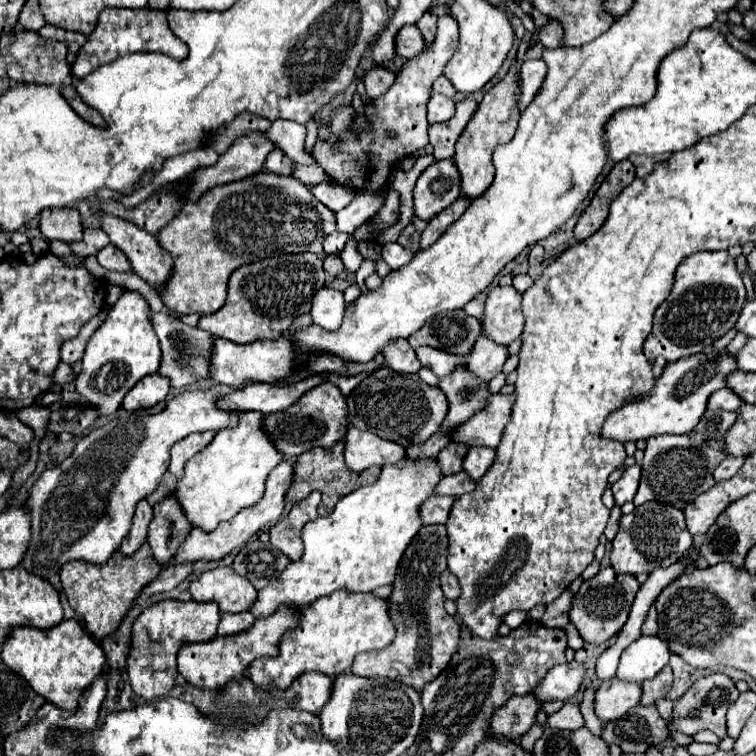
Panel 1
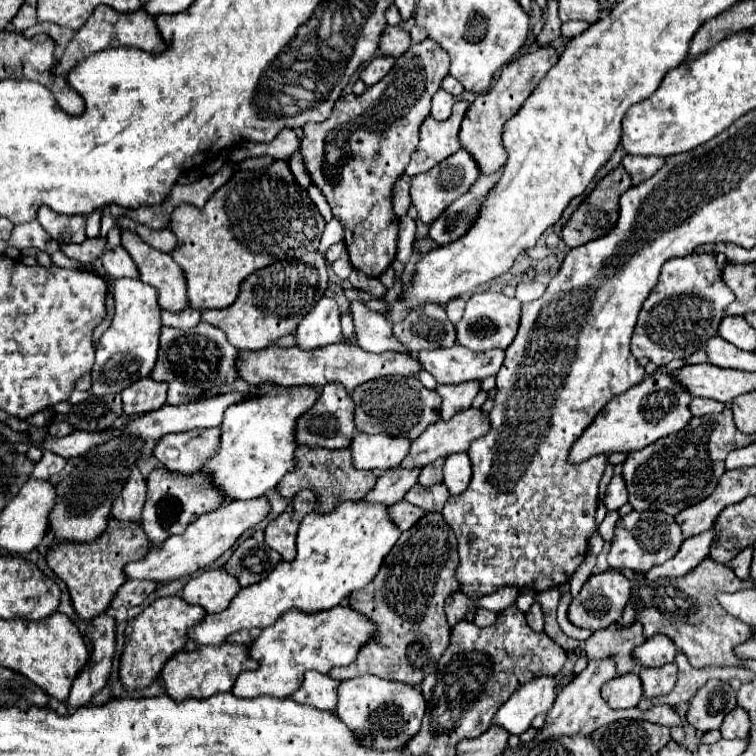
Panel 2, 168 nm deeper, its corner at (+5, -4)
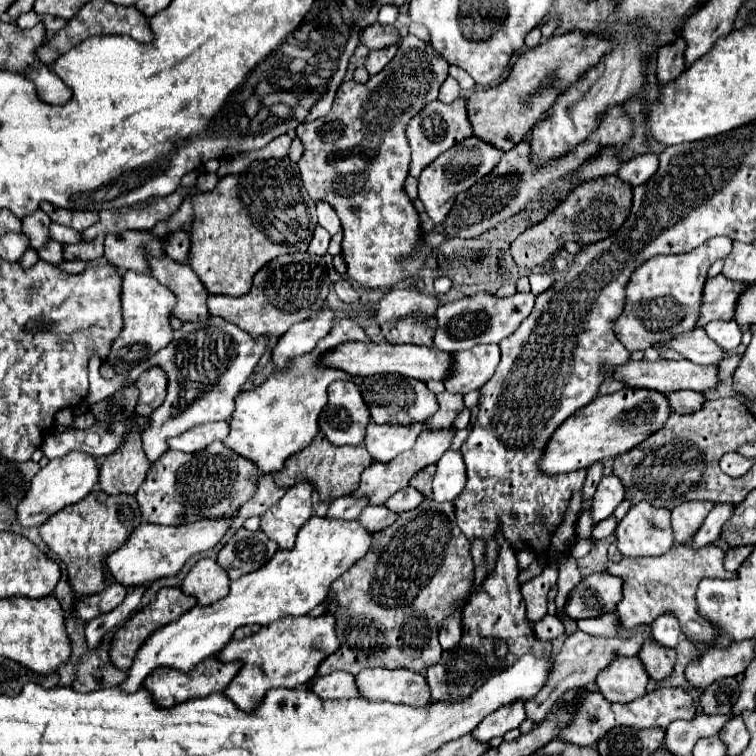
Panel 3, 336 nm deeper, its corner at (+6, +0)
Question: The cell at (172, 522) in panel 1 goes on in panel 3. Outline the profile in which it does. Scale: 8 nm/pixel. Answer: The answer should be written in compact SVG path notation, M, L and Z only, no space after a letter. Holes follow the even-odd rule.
M212 443L204 451L198 451L194 455L186 455L180 451L166 451L158 461L152 463L144 483L140 485L136 493L136 501L140 505L142 519L146 523L154 525L182 525L196 517L232 517L238 513L238 509L256 493L258 485L258 471L246 463L240 455L234 455L234 451L226 451L224 443Z

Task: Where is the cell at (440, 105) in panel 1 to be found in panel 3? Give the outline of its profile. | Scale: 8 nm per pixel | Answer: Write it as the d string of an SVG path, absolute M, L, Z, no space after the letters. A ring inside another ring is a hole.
M448 77L448 79L444 81L444 85L440 87L440 95L438 95L438 99L440 99L442 103L452 103L458 95L460 95L460 87L458 87L458 83L456 83L452 77Z

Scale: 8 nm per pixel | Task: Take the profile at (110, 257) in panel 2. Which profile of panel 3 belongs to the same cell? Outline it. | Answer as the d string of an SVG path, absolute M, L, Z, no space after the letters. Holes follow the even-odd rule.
M124 231L122 235L106 235L104 257L122 271L150 273L146 253L164 255L164 239L156 239L150 231Z

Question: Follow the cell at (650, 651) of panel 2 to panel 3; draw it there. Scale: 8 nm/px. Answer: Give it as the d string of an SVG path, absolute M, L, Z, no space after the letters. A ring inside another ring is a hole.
M660 615L652 625L650 625L650 637L666 649L674 649L680 639L680 625L672 615Z

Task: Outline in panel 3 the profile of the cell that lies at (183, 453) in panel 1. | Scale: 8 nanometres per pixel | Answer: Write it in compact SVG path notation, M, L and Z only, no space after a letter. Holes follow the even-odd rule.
M226 421L202 423L202 425L196 425L196 427L190 427L182 435L170 437L168 447L182 451L182 453L196 453L196 451L206 449L214 441L222 441L228 435L228 431L230 431L230 427L228 427Z

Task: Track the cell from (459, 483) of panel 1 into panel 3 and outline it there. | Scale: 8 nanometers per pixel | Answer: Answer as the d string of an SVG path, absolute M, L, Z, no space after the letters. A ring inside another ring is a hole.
M404 487L402 491L396 491L388 501L386 501L386 507L390 507L392 511L398 511L398 513L404 513L404 511L410 511L414 507L418 507L420 503L424 501L424 497L414 489L414 487Z

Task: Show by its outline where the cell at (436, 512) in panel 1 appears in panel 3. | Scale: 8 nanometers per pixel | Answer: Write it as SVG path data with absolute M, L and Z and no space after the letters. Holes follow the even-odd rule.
M368 505L362 515L358 517L358 521L370 529L370 531L382 531L386 527L390 527L396 521L398 513L390 511L386 505Z

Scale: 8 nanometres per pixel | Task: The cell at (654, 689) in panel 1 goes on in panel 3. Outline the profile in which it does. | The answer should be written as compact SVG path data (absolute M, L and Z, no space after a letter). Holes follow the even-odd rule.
M646 639L638 657L640 657L646 673L654 681L666 679L674 671L674 665L676 665L676 651L674 649L666 651L664 647L654 647L654 643L650 643L650 639Z

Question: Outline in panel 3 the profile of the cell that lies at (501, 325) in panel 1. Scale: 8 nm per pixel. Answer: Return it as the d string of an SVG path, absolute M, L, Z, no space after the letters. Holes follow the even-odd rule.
M476 293L462 297L452 303L444 303L436 311L438 319L438 329L434 335L434 345L440 351L460 351L460 349L470 349L478 343L500 343L504 337L512 335L514 329L520 327L520 323L530 315L534 307L534 297L532 293L516 293L512 297L498 297L494 293Z

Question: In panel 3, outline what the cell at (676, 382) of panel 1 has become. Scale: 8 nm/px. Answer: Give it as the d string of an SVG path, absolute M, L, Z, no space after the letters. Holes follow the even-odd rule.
M624 387L616 393L600 395L566 419L566 423L562 423L562 427L558 427L558 431L550 437L546 455L542 457L542 469L550 475L570 473L580 467L590 467L596 461L622 455L662 429L670 415L670 401L658 391Z

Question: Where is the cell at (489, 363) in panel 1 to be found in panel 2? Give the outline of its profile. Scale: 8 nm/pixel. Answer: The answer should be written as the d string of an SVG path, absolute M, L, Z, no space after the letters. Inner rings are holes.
M467 381L467 383L459 383L459 385L437 385L435 391L443 399L441 417L451 419L455 413L471 407L473 397L479 393L479 383Z

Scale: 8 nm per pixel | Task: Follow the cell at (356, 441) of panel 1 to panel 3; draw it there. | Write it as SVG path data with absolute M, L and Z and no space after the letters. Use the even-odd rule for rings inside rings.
M370 423L366 427L366 437L364 437L364 445L368 449L368 453L372 455L374 461L386 463L390 459L394 459L396 455L408 451L410 447L414 447L420 431L424 425L410 425L410 427L394 427L394 425L376 425Z

